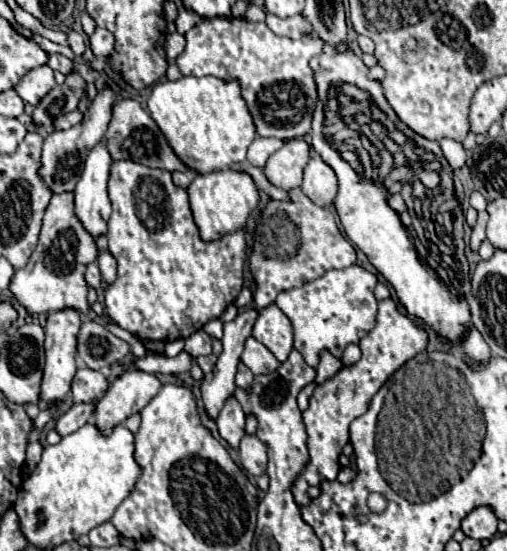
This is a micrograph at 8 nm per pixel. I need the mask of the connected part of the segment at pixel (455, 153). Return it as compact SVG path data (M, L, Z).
M442 138L440 140L440 148L444 152L444 158L452 166L452 170L458 170L458 168L464 166L464 162L466 162L466 150L464 150L464 146L458 140Z

